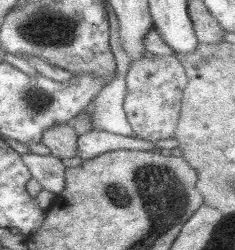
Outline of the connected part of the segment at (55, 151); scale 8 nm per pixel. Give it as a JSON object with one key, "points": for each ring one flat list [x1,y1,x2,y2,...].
{"points":[[61,123,43,130,41,143,49,148,50,154,60,158,71,158,77,152,77,134,70,123]]}

